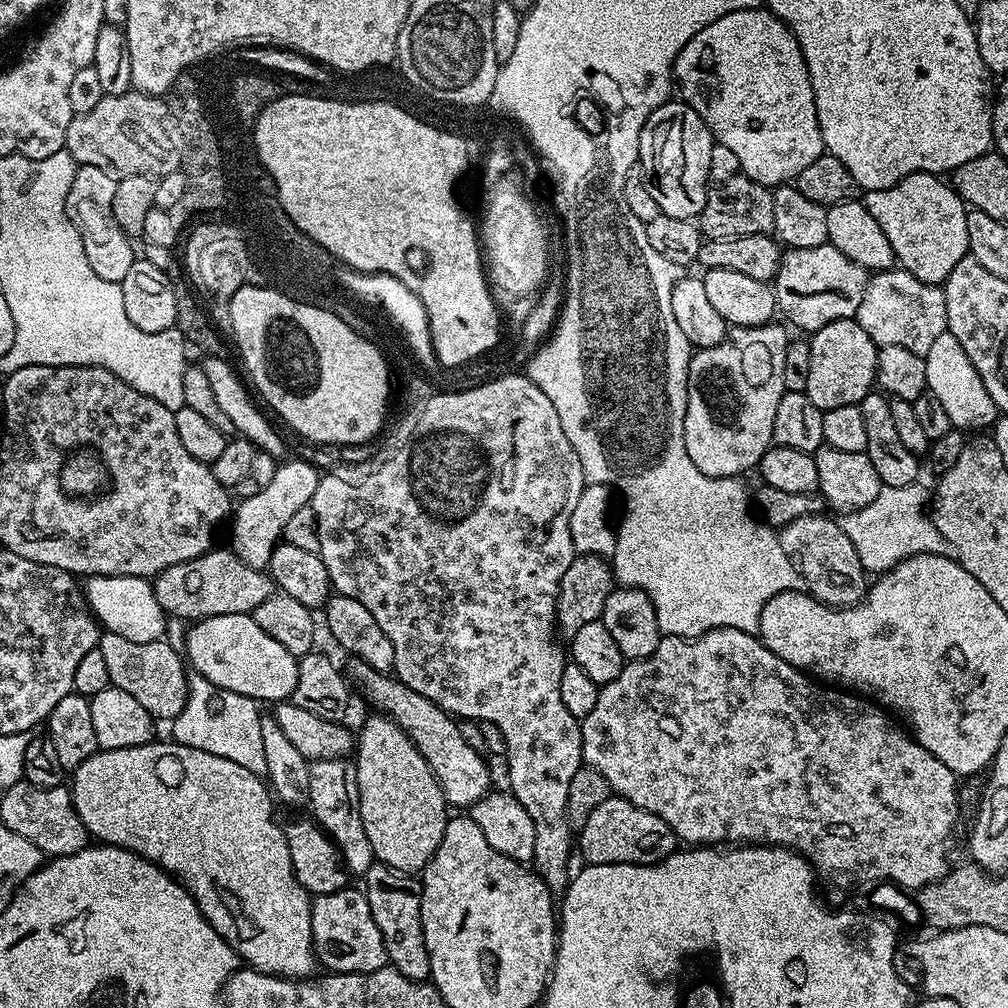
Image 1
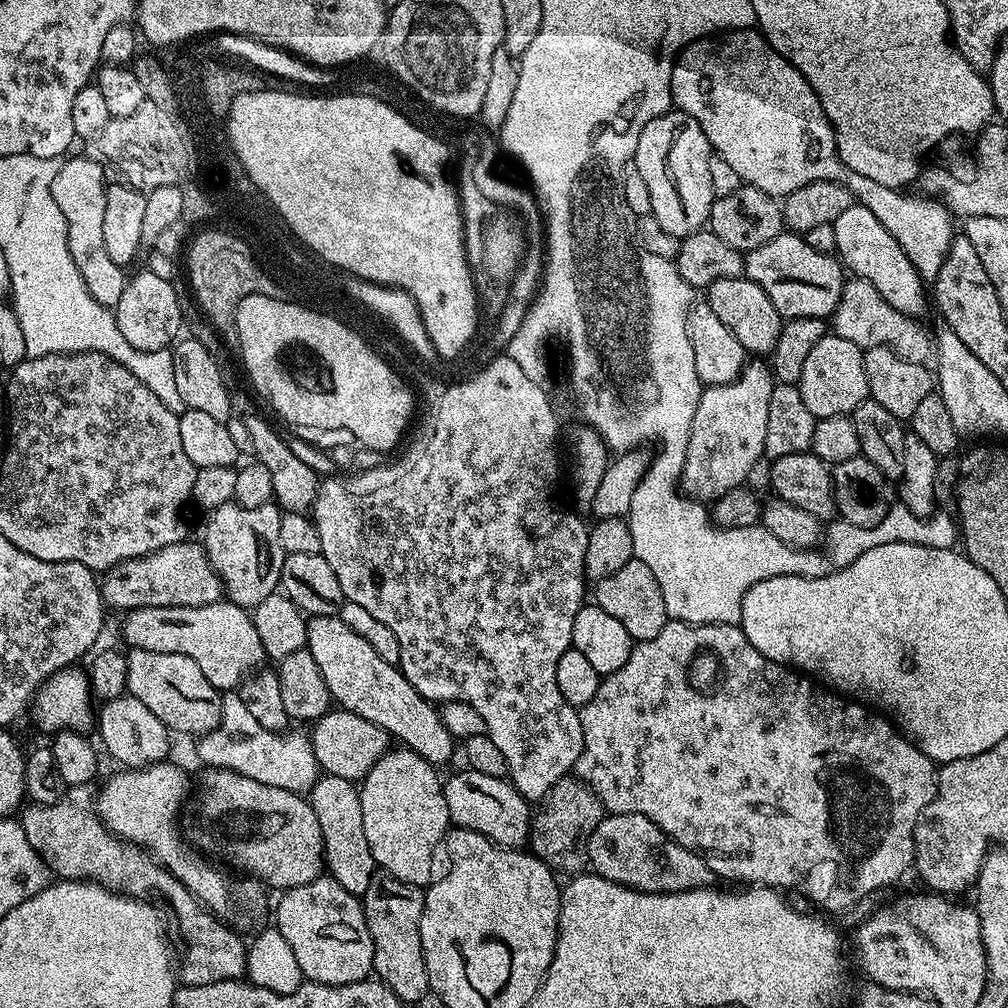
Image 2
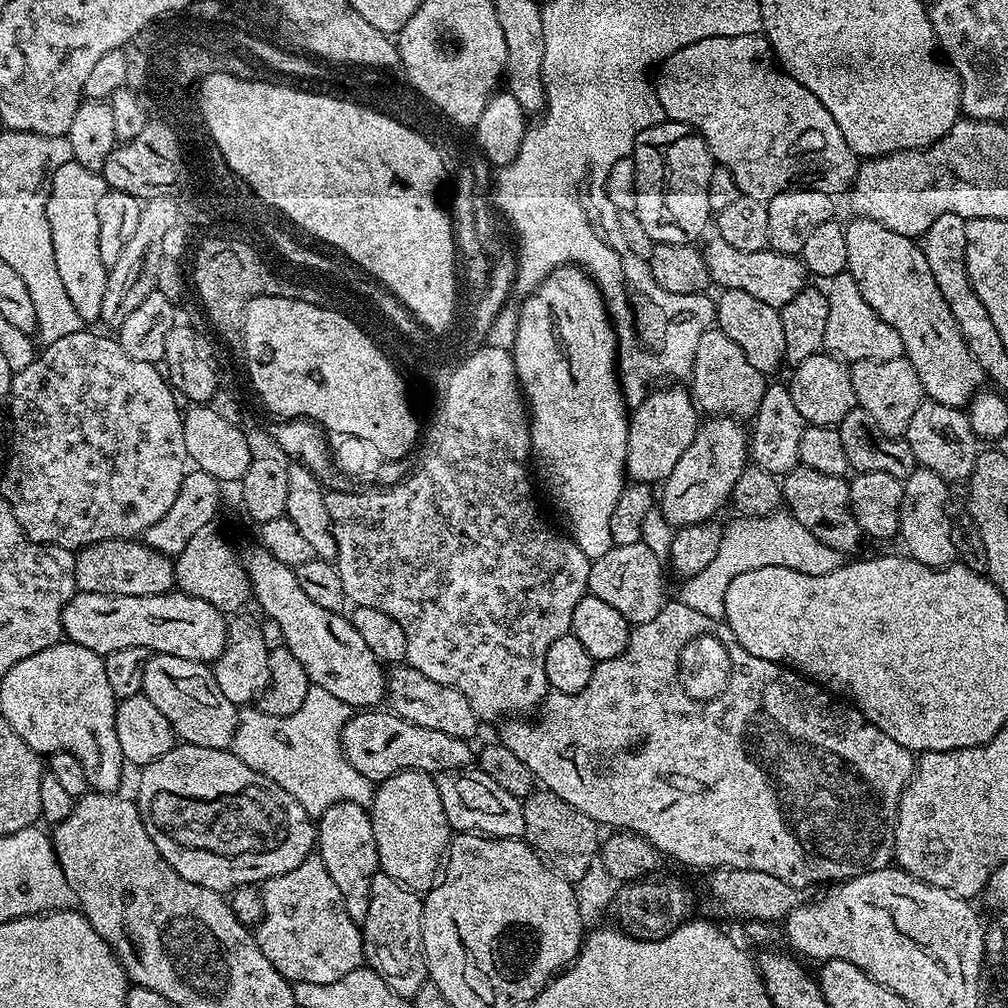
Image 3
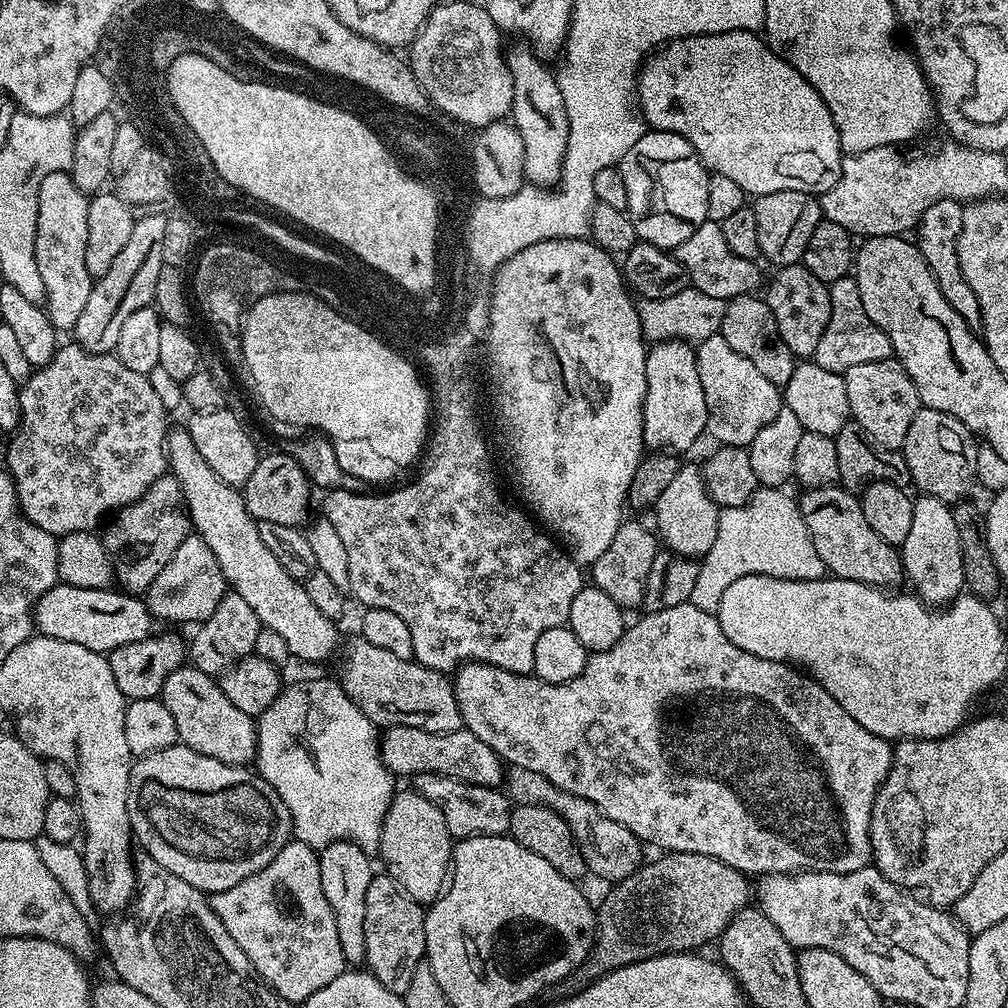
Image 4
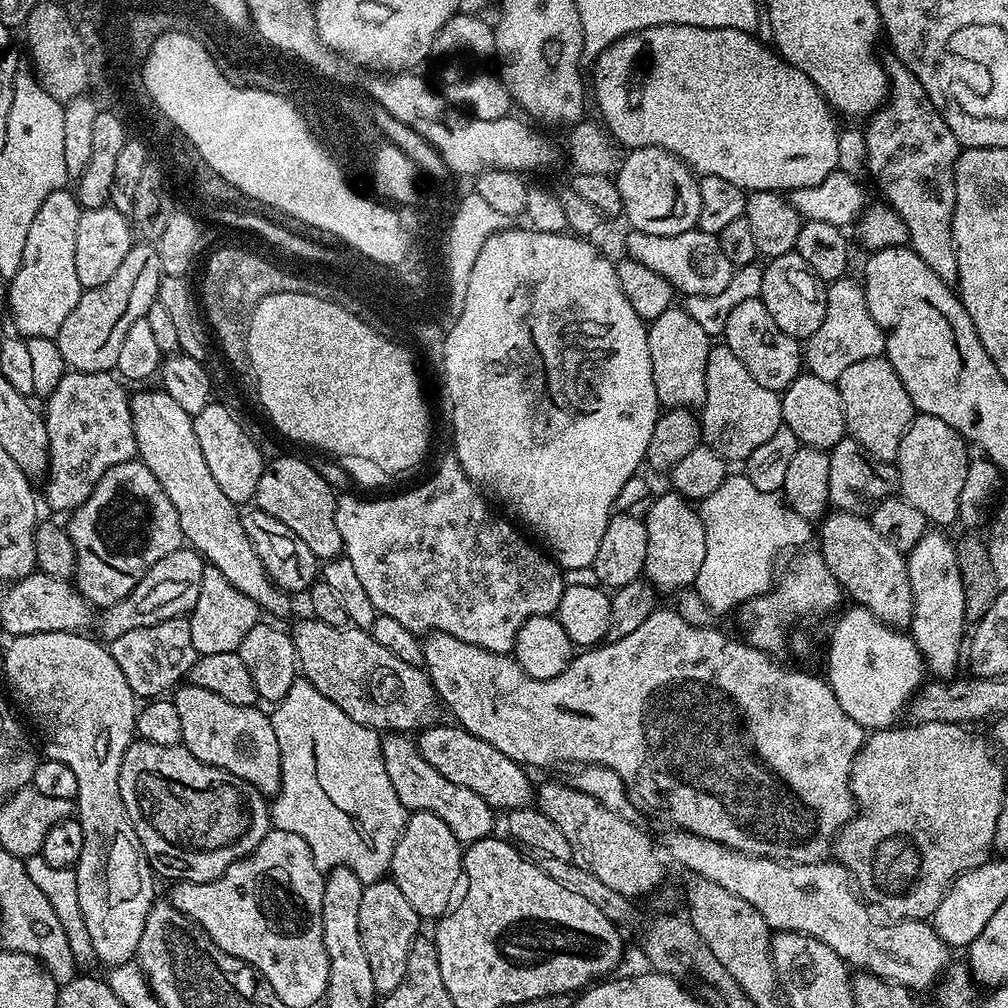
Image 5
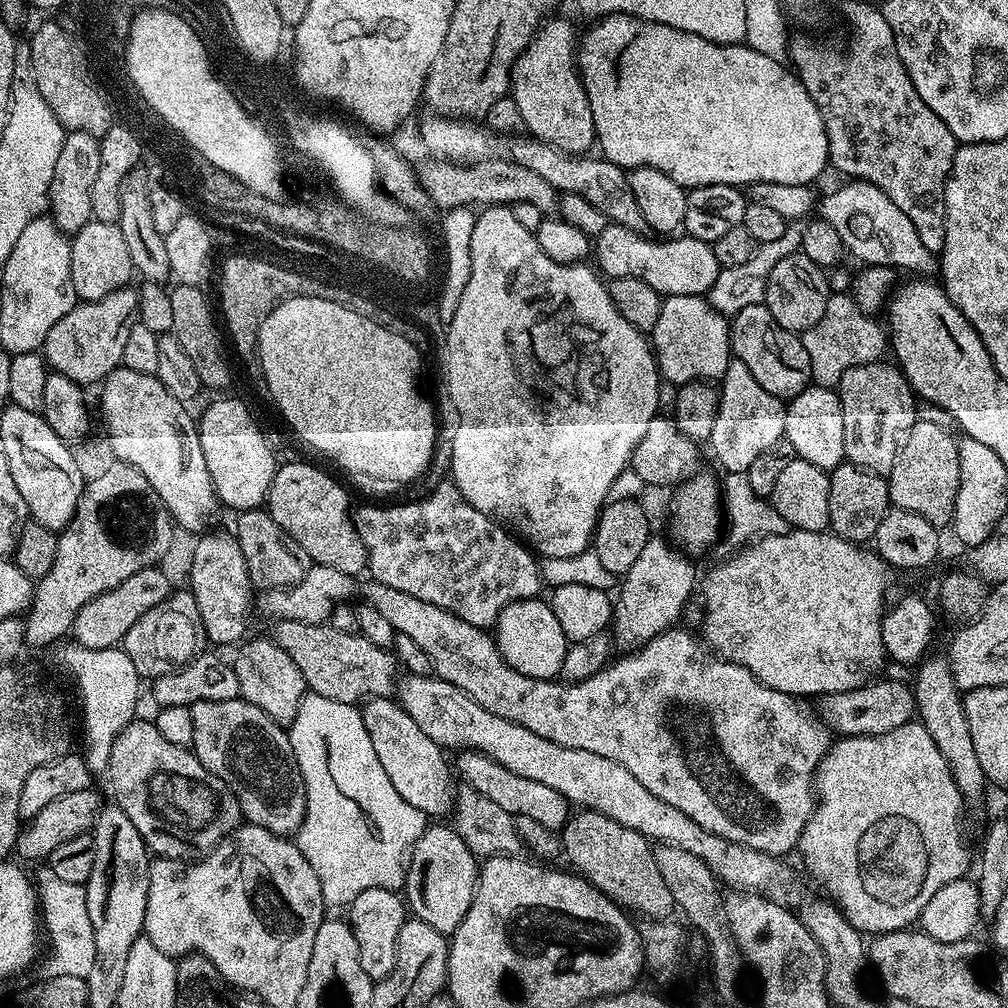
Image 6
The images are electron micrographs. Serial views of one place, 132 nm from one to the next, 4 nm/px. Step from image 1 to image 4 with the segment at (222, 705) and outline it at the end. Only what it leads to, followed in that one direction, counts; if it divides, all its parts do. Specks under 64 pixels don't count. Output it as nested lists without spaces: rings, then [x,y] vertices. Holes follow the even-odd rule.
[[[335,679],[300,680],[297,684],[290,685],[289,688],[287,685],[281,691],[280,697],[258,717],[254,768],[263,780],[270,782],[270,786],[274,786],[274,790],[282,798],[282,802],[286,802],[286,810],[290,810],[292,831],[295,839],[302,840],[305,844],[317,850],[324,848],[328,844],[333,844],[336,840],[349,840],[349,842],[358,845],[366,853],[379,853],[380,835],[386,818],[386,810],[392,805],[392,797],[394,795],[394,787],[392,788],[394,776],[393,773],[389,772],[388,767],[385,766],[380,757],[377,725],[372,724],[370,718],[366,718],[366,714],[362,714],[362,710],[358,710],[358,706],[354,706],[354,702],[344,693],[344,689],[340,687]]]

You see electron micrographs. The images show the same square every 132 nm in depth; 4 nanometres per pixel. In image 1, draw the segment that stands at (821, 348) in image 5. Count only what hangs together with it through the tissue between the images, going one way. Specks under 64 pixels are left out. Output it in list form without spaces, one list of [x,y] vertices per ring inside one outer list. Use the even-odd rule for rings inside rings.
[[[899,266],[869,275],[862,306],[858,306],[854,318],[878,346],[906,346],[906,350],[914,350],[914,354],[922,357],[938,334],[948,331],[943,287],[918,282],[914,274]]]

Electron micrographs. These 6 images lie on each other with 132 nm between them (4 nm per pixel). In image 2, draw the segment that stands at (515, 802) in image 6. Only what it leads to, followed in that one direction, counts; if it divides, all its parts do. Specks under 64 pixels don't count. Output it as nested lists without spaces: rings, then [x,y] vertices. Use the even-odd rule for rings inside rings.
[[[330,710],[316,719],[310,728],[310,739],[319,771],[353,782],[363,781],[366,773],[390,748],[389,734],[382,730],[382,726],[366,722],[366,718],[358,718],[358,714],[343,710]]]

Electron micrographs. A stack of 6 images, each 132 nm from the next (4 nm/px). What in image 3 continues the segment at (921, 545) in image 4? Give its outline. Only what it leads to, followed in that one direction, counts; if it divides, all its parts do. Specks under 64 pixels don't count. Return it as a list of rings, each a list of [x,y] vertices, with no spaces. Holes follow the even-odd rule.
[[[917,466],[904,481],[904,497],[900,507],[900,531],[904,536],[907,555],[931,568],[947,568],[957,559],[952,541],[954,521],[948,514],[950,499],[949,481],[942,479],[934,470]]]

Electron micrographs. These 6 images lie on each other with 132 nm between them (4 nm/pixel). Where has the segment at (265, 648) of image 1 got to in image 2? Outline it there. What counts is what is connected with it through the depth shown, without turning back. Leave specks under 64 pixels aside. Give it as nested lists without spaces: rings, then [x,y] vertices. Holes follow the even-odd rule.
[[[227,598],[217,604],[202,606],[154,606],[153,608],[134,608],[123,613],[124,640],[129,649],[141,648],[154,650],[162,654],[186,654],[206,674],[206,678],[218,690],[236,690],[240,685],[265,663],[262,641],[258,639],[258,630],[254,630],[254,622],[249,609],[239,608]]]

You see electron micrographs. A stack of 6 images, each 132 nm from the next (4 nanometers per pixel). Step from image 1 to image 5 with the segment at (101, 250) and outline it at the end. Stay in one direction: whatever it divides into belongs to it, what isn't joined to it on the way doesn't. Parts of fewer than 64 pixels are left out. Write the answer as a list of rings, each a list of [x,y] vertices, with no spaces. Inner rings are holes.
[[[61,190],[50,194],[30,230],[26,234],[26,250],[22,250],[22,266],[7,285],[6,312],[12,315],[12,324],[21,337],[41,336],[54,338],[62,330],[62,322],[70,310],[78,306],[82,291],[78,282],[78,269],[74,266],[74,246],[78,238],[80,204],[71,191]]]

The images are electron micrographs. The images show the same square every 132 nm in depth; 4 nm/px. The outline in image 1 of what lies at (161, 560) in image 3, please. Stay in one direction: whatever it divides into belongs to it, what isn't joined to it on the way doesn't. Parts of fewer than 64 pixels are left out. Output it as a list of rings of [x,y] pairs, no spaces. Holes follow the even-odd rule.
[[[213,547],[211,552],[190,558],[190,562],[178,562],[178,566],[170,566],[154,577],[158,606],[164,613],[180,622],[205,620],[218,614],[250,614],[272,596],[274,585],[267,571],[246,566],[235,552],[224,548]]]

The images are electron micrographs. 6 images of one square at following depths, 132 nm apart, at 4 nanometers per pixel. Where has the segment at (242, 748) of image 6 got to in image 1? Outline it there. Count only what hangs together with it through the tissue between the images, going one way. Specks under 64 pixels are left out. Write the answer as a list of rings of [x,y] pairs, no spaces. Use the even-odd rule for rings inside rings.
[[[105,631],[100,637],[98,647],[102,650],[102,658],[106,658],[106,666],[110,669],[110,685],[118,690],[126,690],[157,721],[175,720],[188,701],[188,678],[186,660],[167,639],[131,640],[122,638],[122,634]]]

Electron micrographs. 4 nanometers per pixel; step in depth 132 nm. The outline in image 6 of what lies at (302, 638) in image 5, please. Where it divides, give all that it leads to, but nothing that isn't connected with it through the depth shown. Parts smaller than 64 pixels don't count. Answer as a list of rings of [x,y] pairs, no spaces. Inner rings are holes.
[[[277,620],[275,621],[274,627],[276,627],[276,629],[274,629],[273,632],[270,632],[270,638],[277,646],[279,646],[279,648],[286,650],[286,654],[290,654],[290,662],[294,662],[294,666],[298,666],[298,670],[302,670],[302,678],[304,679],[305,685],[307,685],[315,695],[321,696],[322,698],[330,698],[334,702],[355,705],[359,705],[361,702],[374,696],[391,697],[393,695],[394,689],[398,683],[398,661],[389,649],[374,646],[374,642],[370,642],[366,637],[361,636],[360,634],[342,634],[342,630],[334,630],[331,623],[328,622],[323,624],[311,624],[310,622]]]

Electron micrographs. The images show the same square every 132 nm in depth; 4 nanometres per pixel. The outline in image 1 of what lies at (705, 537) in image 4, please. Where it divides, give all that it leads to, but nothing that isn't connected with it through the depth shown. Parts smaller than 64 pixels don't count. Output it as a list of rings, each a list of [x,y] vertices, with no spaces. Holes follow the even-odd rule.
[[[776,323],[732,328],[718,346],[692,353],[684,437],[686,454],[702,474],[743,477],[743,472],[753,471],[773,447],[774,413],[786,391],[786,350],[790,343],[789,329]]]

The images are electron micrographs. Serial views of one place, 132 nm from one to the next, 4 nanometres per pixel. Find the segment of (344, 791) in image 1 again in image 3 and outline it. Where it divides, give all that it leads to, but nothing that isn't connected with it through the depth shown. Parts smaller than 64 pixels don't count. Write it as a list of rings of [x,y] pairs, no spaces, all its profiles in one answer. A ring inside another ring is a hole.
[[[338,802],[318,817],[316,829],[318,854],[338,886],[346,914],[358,925],[363,925],[366,910],[370,910],[370,882],[380,866],[378,846],[374,842],[374,826],[369,809],[363,804]]]

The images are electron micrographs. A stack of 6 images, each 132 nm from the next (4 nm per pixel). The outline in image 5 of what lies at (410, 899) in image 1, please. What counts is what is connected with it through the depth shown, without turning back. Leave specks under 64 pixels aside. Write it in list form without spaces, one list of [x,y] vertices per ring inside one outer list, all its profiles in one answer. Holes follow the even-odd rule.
[[[390,878],[364,886],[362,903],[358,906],[358,934],[362,934],[362,950],[366,950],[377,993],[398,990],[398,982],[406,978],[406,958],[410,958],[410,946],[421,931],[420,924],[422,917]]]

